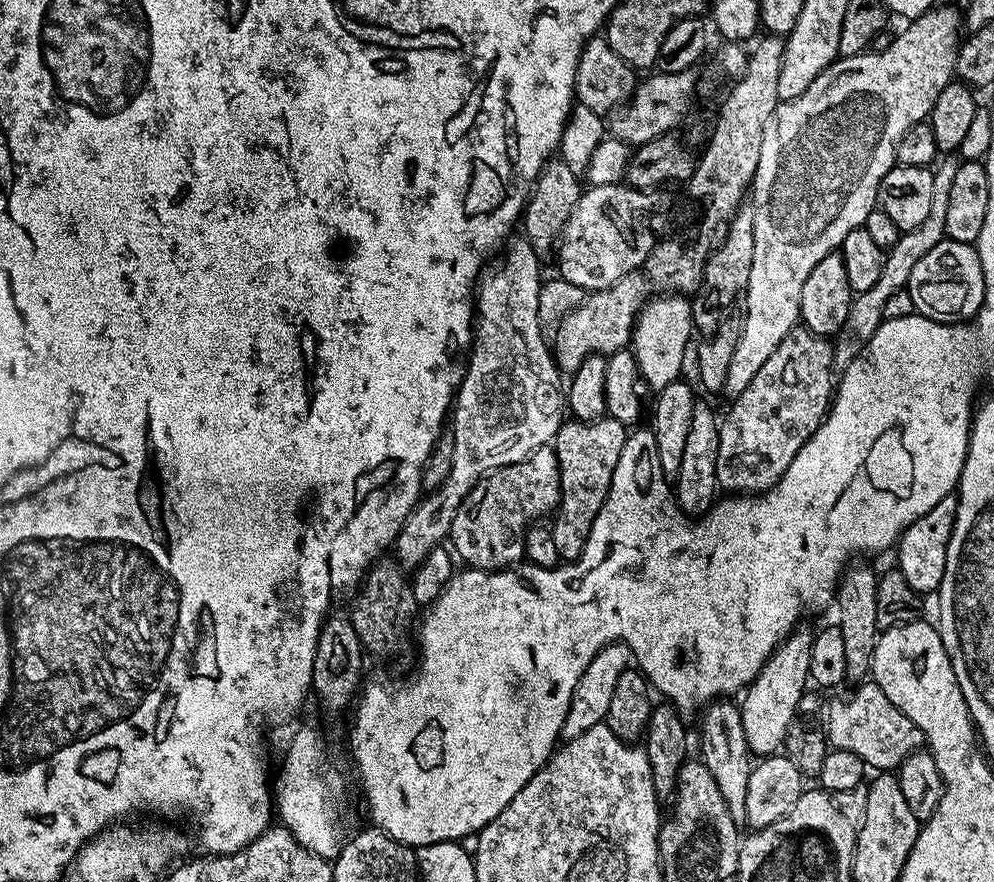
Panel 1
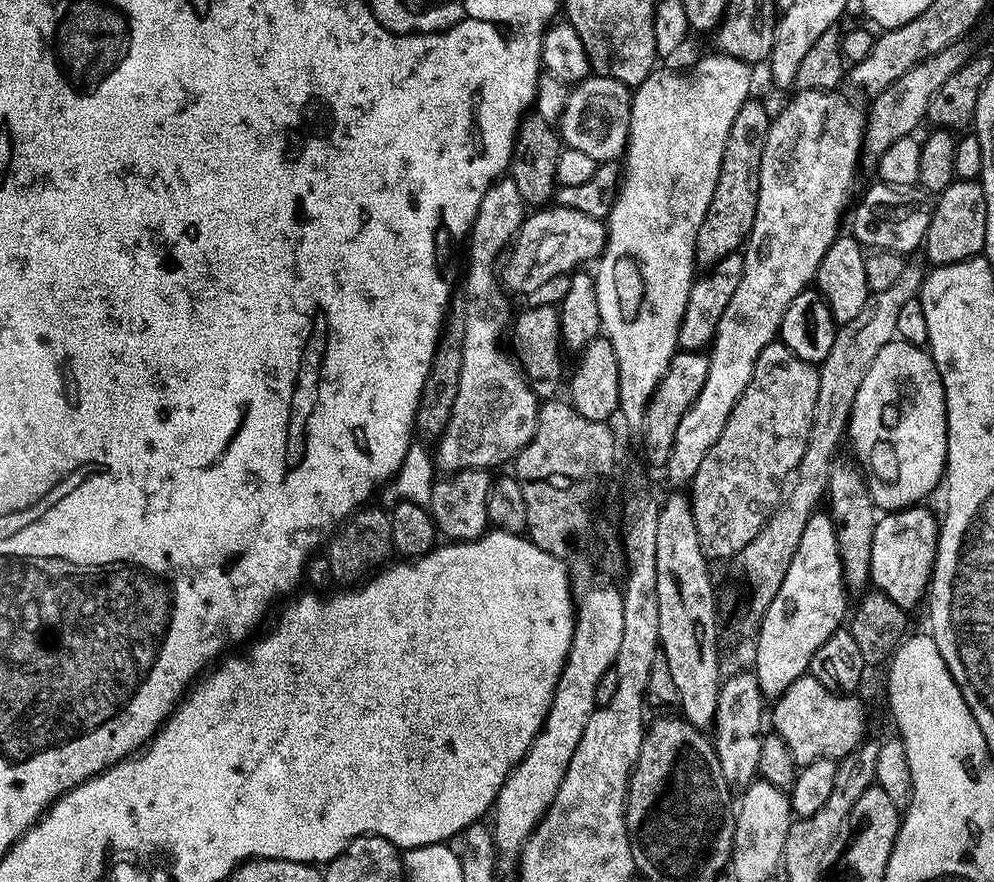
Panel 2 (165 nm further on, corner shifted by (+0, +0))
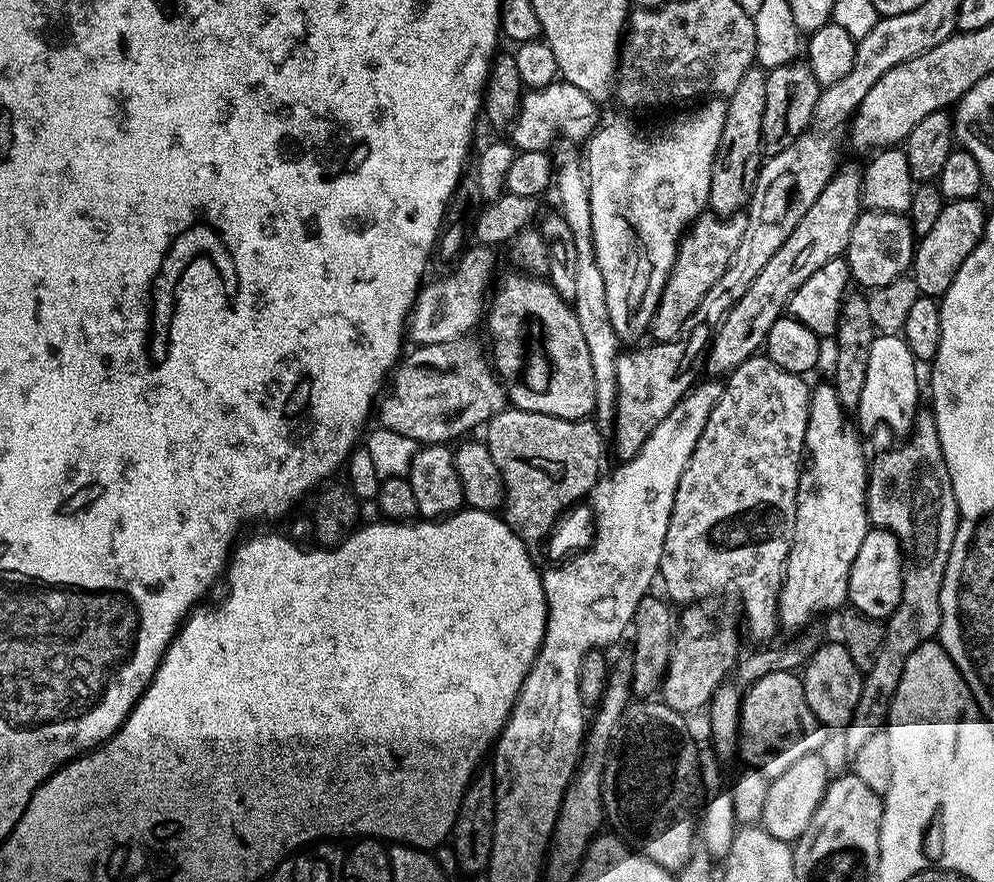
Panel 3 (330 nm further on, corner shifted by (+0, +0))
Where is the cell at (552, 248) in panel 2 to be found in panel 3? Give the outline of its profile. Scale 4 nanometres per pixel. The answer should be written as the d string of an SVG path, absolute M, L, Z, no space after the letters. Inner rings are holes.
M488 246L469 247L460 259L455 261L451 269L453 272L449 276L444 276L433 284L425 283L421 287L416 293L416 302L412 305L406 325L407 339L413 345L454 342L471 333L471 328L479 320L481 323L486 312L486 297L490 292L488 283L491 282L492 271L496 268L496 256L492 252L495 251Z

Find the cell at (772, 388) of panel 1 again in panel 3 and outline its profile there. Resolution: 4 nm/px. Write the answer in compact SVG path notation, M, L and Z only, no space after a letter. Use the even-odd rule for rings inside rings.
M757 354L746 358L731 372L724 384L722 398L718 398L718 406L710 414L706 422L706 430L702 430L702 438L698 438L698 446L694 446L694 454L690 454L690 462L686 470L682 470L682 478L678 482L678 490L674 494L674 506L670 514L670 526L666 526L666 542L662 546L662 562L659 579L664 580L663 591L669 601L680 606L692 606L704 602L707 596L716 596L719 592L737 592L740 604L744 607L744 620L748 623L748 632L756 640L768 640L778 632L780 615L778 614L778 598L780 588L784 584L784 567L790 554L790 546L794 538L794 518L796 517L796 495L800 481L800 469L804 459L804 439L808 429L808 411L812 401L810 384L803 375L782 370L782 366L774 363L766 354Z

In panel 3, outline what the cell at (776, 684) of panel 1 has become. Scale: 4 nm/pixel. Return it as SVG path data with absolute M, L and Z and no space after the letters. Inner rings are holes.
M824 382L811 389L812 401L808 411L808 429L804 439L804 459L800 469L800 481L798 482L798 494L796 495L796 517L794 518L794 538L790 546L790 554L786 558L784 567L784 584L780 588L780 597L778 598L778 614L780 615L779 627L784 628L804 628L811 622L815 616L820 616L823 612L832 612L835 608L843 609L848 599L848 579L854 558L858 558L858 550L862 547L862 538L870 530L870 521L868 518L868 506L866 497L868 495L868 469L869 465L864 464L864 452L860 449L860 440L854 433L848 429L848 420L846 410L838 402L838 394L832 389L831 383Z

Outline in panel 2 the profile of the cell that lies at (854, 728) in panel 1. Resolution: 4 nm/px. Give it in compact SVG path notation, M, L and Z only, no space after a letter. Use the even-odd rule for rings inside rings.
M805 674L781 696L775 697L771 727L780 735L782 742L786 742L798 766L819 760L839 762L866 739L864 731L868 728L868 716L858 697L856 694L828 692L818 678Z

